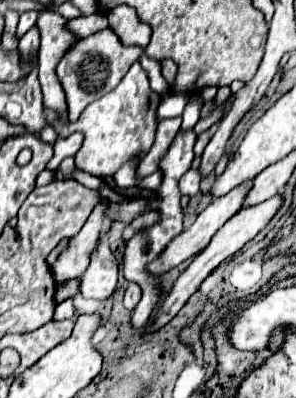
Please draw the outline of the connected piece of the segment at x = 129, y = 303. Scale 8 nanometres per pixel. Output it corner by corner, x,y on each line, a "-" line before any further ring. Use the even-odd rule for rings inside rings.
130,284
128,290
126,290
126,294
124,294
124,306
126,306
128,310
134,310
136,304
140,302
140,296
142,296
140,286
138,286
138,284

